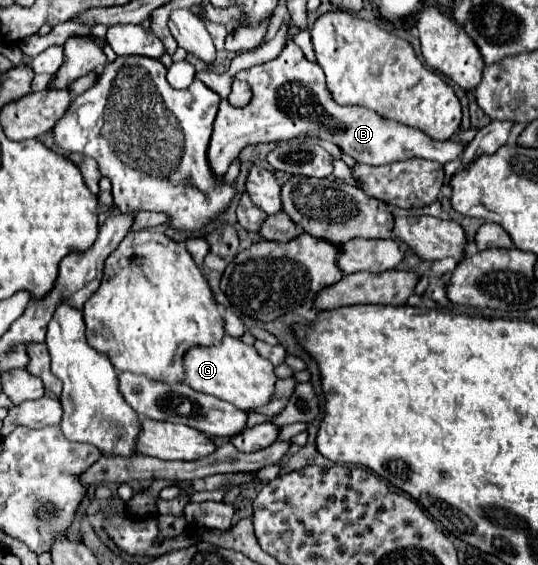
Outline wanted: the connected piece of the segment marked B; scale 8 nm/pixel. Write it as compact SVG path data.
M286 43L284 51L276 59L244 69L234 76L234 80L246 81L248 85L252 85L254 97L242 109L232 109L226 101L220 103L214 121L214 133L206 153L208 165L214 175L224 175L230 163L246 145L286 141L294 137L330 139L344 153L368 165L386 165L412 157L422 157L444 165L464 151L460 143L434 141L422 131L400 125L374 111L338 105L326 87L322 67L308 61L296 43Z

